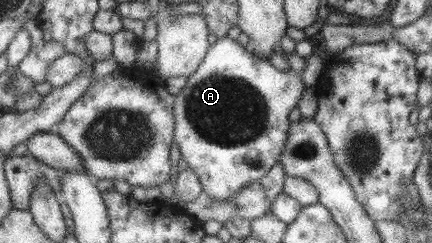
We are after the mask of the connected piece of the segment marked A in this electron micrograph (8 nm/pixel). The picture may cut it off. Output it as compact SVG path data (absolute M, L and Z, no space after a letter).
M225 36L223 39L217 39L215 44L209 48L206 60L201 64L198 72L195 72L195 74L189 78L183 90L178 94L174 107L175 120L177 120L175 138L181 151L183 166L186 166L198 173L204 187L204 192L207 193L207 197L211 197L211 199L217 201L225 201L225 199L237 195L243 187L247 187L247 185L259 181L267 170L269 170L269 168L279 160L279 156L282 154L282 150L284 149L290 124L289 118L287 117L289 116L289 111L297 107L297 101L301 98L301 93L303 92L302 84L301 76L299 76L297 72L285 75L284 72L280 72L277 68L273 68L268 60L260 59L258 56L251 53L242 39L230 40Z

